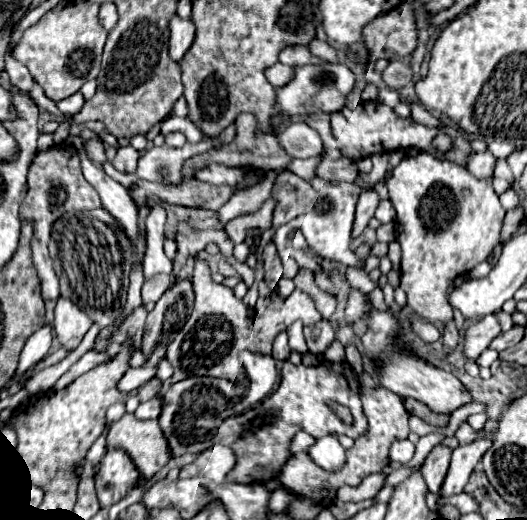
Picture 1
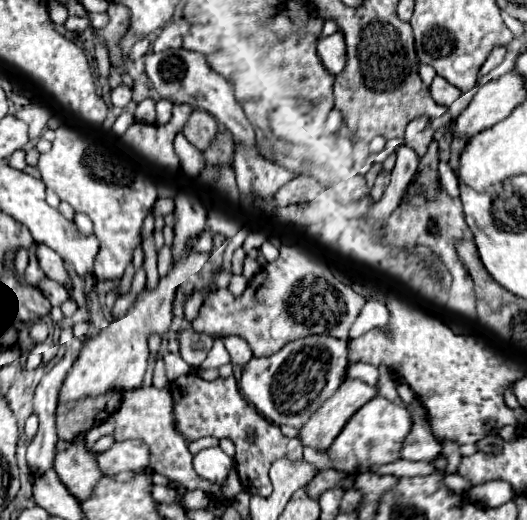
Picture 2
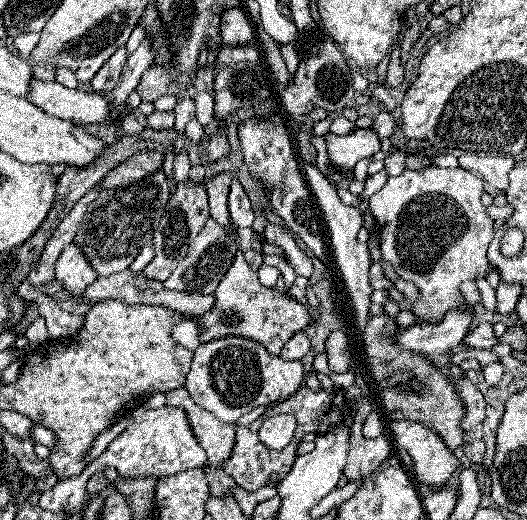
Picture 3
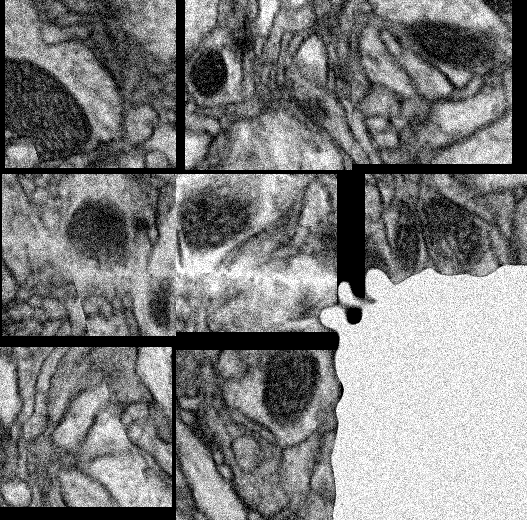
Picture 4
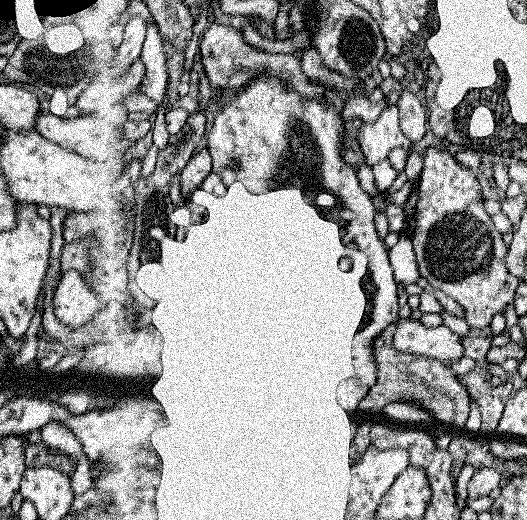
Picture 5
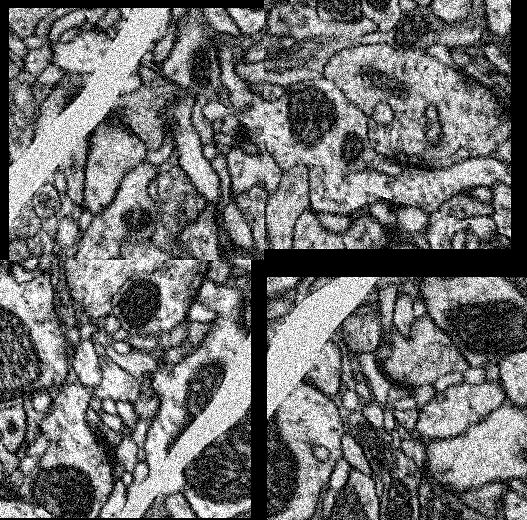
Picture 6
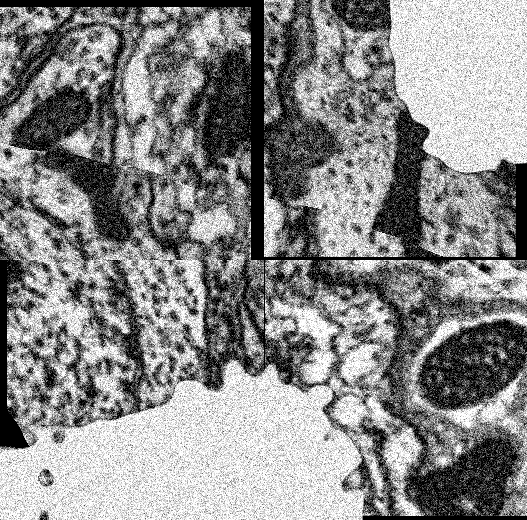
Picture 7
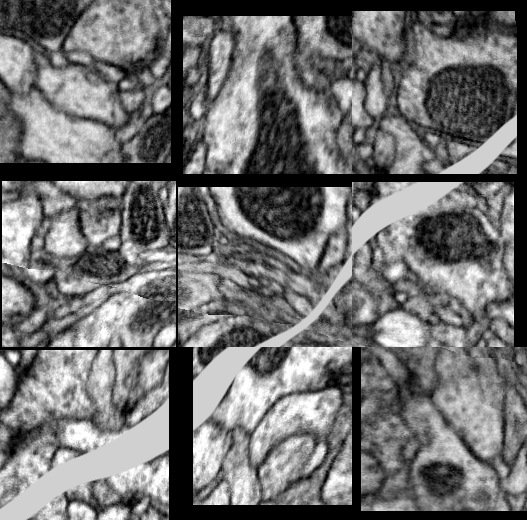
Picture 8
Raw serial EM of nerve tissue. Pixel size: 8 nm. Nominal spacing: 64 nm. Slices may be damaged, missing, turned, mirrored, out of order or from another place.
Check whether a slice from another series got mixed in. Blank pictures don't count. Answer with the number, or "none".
7

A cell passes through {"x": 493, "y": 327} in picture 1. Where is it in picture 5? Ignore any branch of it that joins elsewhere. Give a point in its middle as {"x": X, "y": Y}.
{"x": 526, "y": 298}

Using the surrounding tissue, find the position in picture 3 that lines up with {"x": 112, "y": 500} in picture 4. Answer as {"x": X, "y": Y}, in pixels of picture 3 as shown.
{"x": 416, "y": 519}

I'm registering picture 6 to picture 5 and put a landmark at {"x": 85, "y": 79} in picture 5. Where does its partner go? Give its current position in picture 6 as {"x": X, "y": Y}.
{"x": 460, "y": 340}

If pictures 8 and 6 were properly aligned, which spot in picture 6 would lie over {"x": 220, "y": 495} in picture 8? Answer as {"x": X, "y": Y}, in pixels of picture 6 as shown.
{"x": 305, "y": 222}

